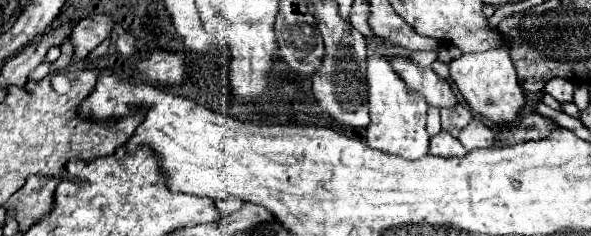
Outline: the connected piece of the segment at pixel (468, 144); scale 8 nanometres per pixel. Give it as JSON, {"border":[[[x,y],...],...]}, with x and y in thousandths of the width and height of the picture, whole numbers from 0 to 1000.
{"border":[[[800,504],[790,538],[780,547],[777,597],[790,640],[810,631],[810,623],[834,623],[838,614],[838,564],[814,521],[814,504]]]}

